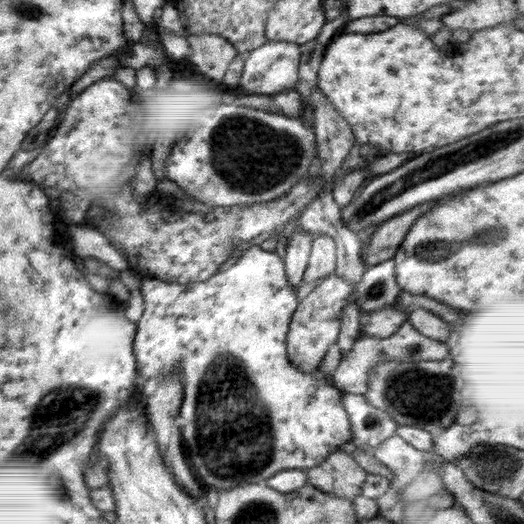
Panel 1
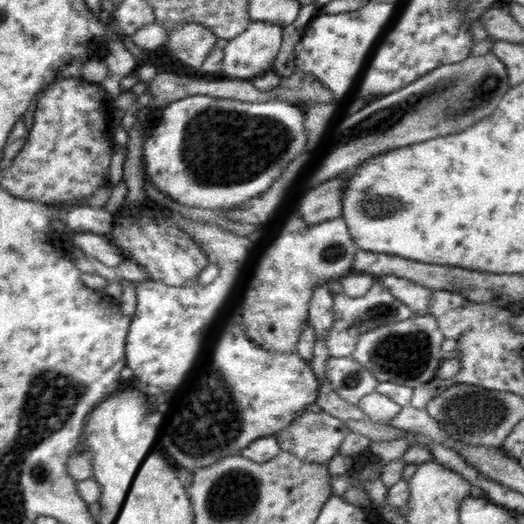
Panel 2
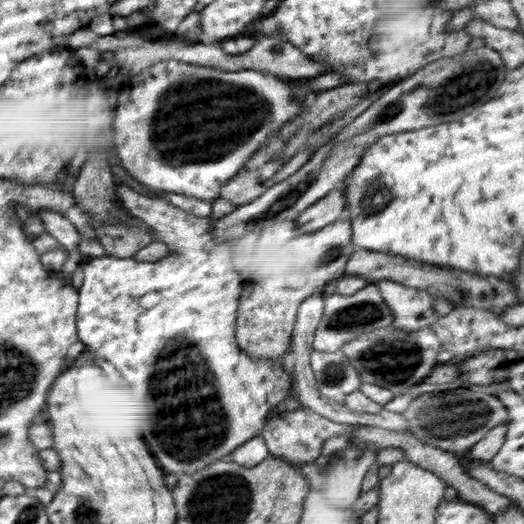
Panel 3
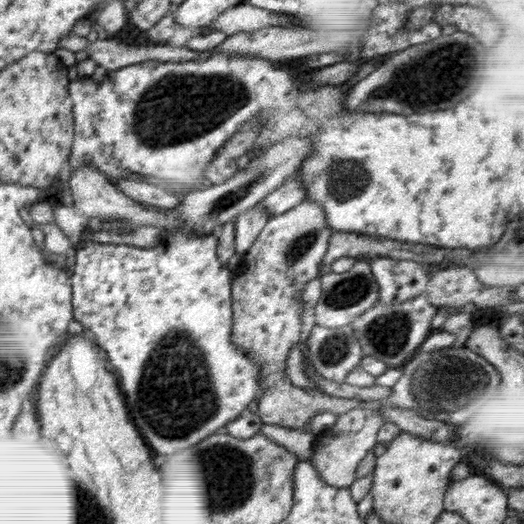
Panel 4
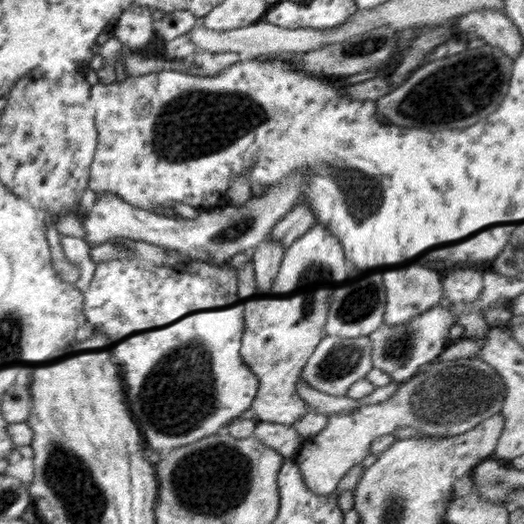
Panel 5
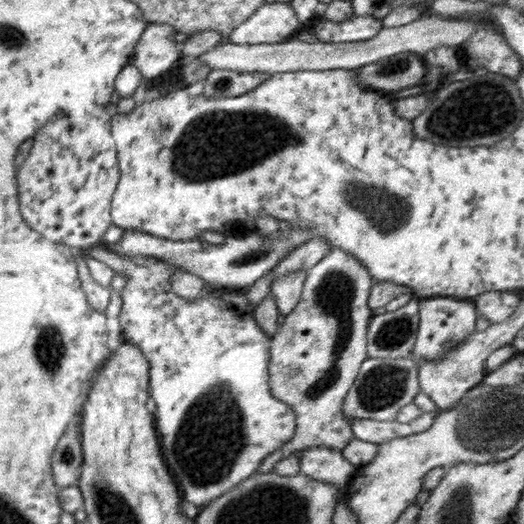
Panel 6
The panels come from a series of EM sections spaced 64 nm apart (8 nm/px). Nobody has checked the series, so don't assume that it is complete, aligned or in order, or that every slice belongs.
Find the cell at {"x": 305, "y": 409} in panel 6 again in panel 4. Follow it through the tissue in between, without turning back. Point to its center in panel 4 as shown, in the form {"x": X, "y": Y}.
{"x": 267, "y": 295}

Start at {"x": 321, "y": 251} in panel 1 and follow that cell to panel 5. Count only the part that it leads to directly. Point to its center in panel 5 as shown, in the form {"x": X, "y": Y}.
{"x": 266, "y": 260}

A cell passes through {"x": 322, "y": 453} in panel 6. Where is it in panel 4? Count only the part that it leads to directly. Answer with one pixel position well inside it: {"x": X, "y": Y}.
{"x": 301, "y": 444}

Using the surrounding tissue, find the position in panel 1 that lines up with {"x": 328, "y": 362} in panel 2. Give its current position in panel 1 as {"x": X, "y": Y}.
{"x": 350, "y": 398}

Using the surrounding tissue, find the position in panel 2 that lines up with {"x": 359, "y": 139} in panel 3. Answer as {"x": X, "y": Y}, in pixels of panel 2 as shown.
{"x": 344, "y": 143}

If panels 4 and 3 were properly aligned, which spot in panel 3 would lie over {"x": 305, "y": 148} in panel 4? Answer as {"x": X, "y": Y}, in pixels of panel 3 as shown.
{"x": 333, "y": 167}

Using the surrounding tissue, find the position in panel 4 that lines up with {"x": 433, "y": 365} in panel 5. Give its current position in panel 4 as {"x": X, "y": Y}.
{"x": 422, "y": 355}

